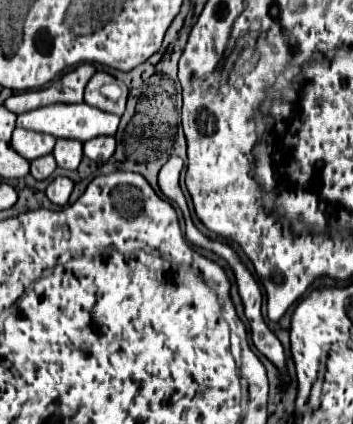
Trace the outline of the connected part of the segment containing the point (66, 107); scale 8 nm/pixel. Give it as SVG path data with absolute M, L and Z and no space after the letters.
M85 102L81 104L51 104L43 106L37 110L31 110L27 114L19 114L16 120L16 127L53 134L56 138L75 138L81 142L97 138L97 136L113 136L119 126L119 116L101 112L93 106L87 106Z

